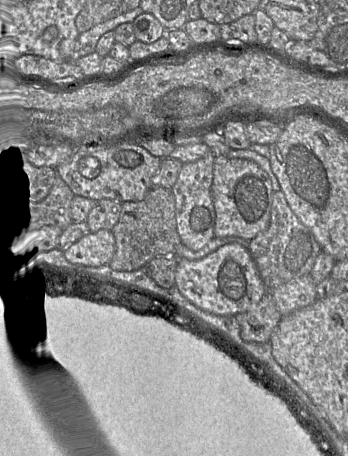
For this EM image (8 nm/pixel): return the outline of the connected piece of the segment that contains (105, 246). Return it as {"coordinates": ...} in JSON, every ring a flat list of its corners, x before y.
{"coordinates":[[101,229,96,232,89,232,77,241,77,246,83,255,88,259,89,266,108,265,114,257,116,250,115,235,111,230]]}

